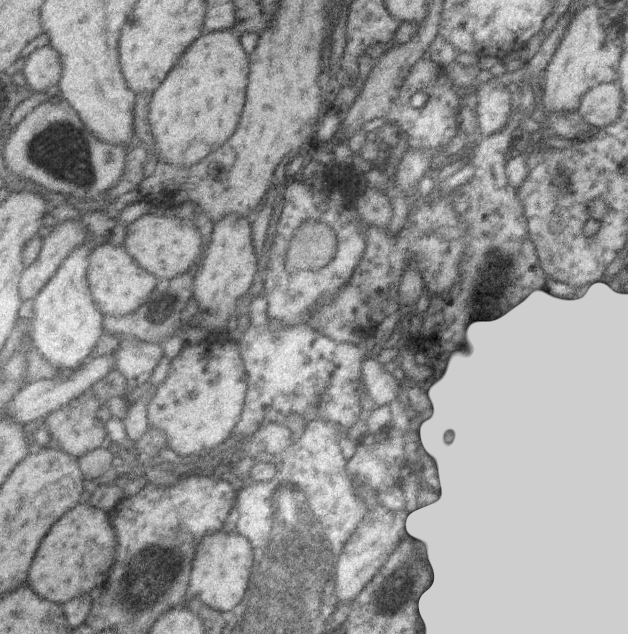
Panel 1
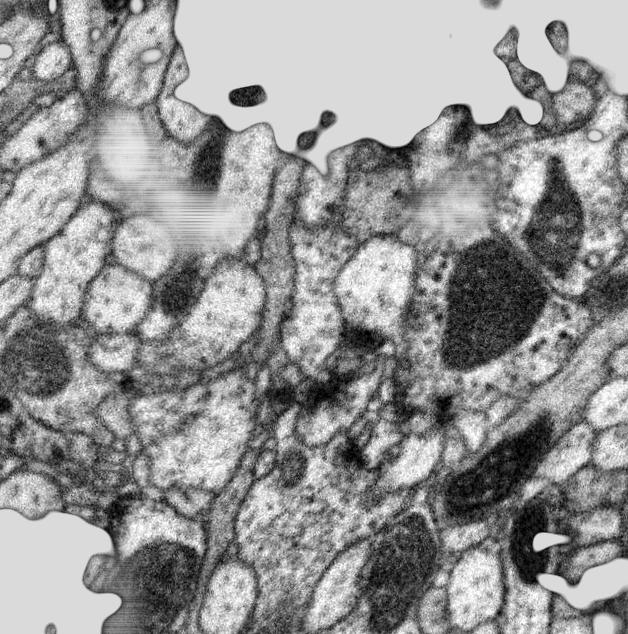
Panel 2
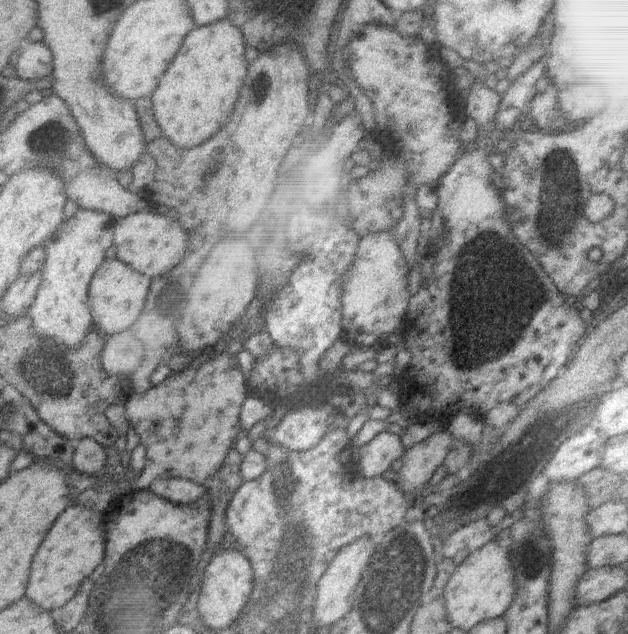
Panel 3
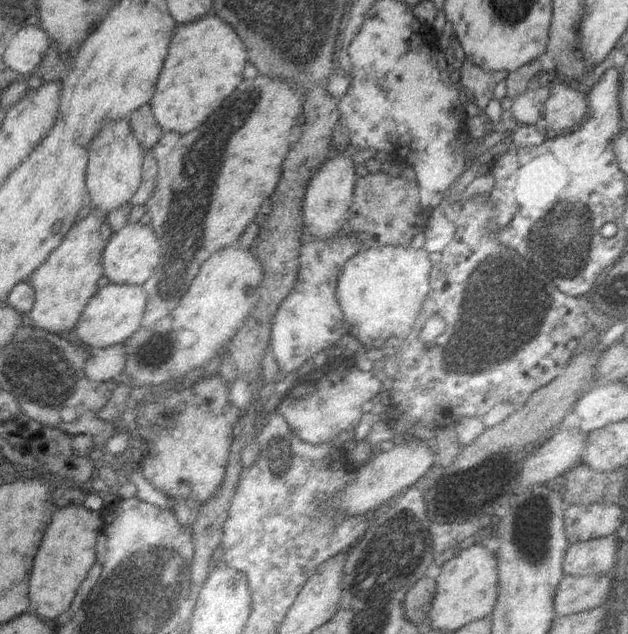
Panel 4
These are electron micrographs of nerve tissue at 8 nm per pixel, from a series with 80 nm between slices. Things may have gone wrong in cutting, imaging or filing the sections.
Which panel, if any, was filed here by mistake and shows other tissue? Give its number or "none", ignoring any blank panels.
none

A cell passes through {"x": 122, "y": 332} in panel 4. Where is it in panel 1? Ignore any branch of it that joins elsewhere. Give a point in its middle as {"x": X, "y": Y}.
{"x": 120, "y": 286}

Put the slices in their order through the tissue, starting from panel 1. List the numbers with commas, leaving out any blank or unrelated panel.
1, 3, 2, 4

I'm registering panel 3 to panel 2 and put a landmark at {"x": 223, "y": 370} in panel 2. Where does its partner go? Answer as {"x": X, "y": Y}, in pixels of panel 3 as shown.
{"x": 208, "y": 363}

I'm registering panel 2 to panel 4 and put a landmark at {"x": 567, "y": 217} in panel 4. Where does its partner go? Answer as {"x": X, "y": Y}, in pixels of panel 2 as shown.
{"x": 559, "y": 218}

